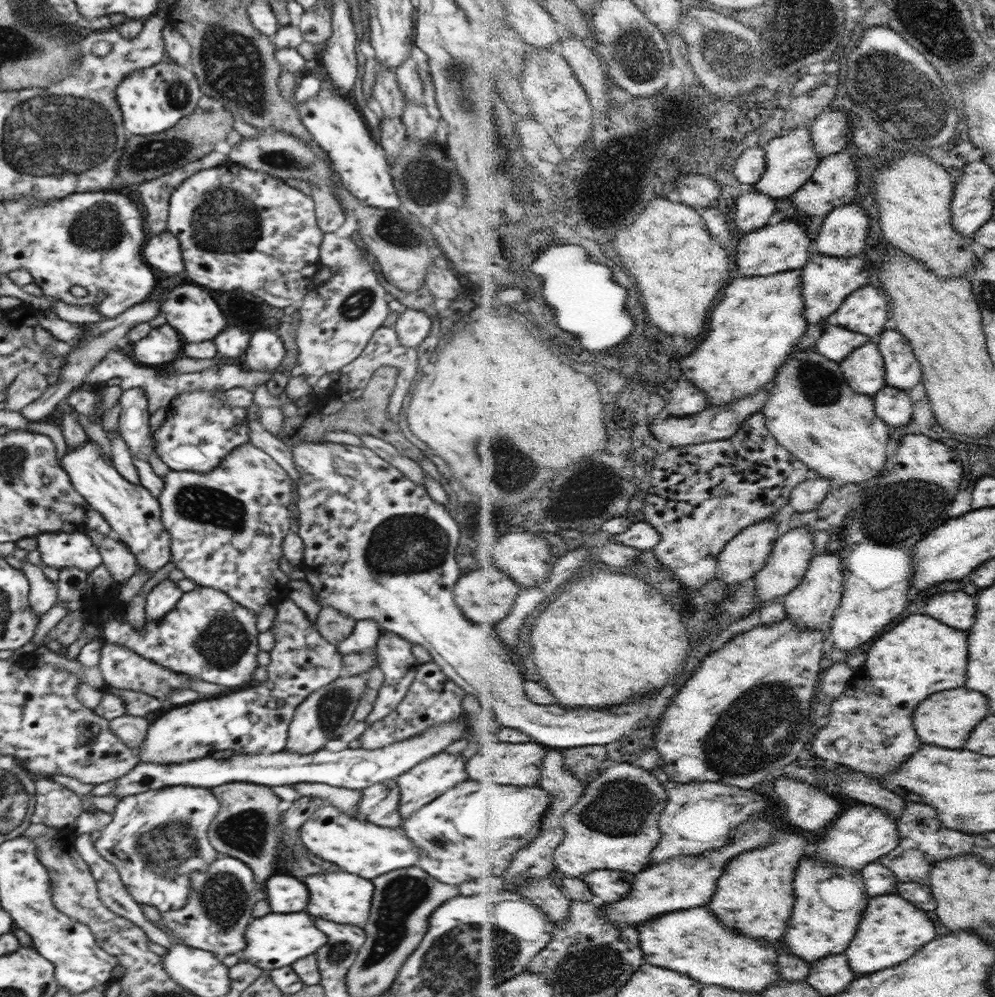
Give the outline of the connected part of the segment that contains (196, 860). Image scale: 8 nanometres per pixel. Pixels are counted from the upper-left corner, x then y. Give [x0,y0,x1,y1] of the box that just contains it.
[93,785,221,913]

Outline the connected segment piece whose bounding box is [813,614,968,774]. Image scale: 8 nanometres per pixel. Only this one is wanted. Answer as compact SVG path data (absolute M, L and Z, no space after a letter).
M910 616L874 644L872 652L868 654L868 662L858 670L845 694L834 702L830 724L818 732L813 752L831 764L846 764L866 774L888 774L890 770L896 770L906 762L906 758L912 758L924 746L915 723L920 704L934 692L964 686L968 662L966 656L968 638L962 630L948 628L932 616Z

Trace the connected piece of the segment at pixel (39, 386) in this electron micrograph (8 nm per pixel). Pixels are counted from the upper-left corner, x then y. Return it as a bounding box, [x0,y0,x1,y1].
[4,368,50,414]

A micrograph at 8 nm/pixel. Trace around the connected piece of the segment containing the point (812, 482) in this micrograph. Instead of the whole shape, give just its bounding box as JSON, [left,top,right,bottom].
[791,478,833,512]

